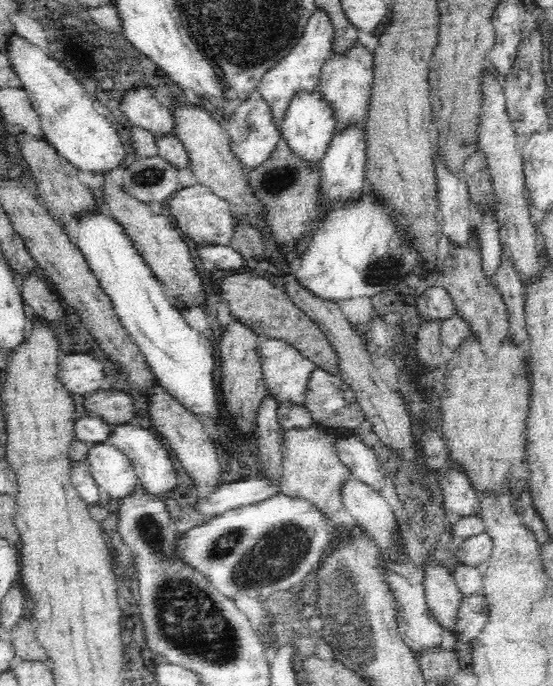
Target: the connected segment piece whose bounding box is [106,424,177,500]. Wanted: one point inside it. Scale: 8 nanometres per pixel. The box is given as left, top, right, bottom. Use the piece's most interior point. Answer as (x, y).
(151, 461)

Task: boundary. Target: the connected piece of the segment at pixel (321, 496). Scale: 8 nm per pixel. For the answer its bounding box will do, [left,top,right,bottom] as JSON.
[279,421,357,517]

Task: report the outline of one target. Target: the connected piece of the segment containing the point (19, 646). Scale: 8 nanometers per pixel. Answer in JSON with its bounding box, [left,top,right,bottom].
[9,618,48,662]

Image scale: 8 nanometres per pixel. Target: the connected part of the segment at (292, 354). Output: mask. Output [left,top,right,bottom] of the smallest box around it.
[258,336,317,403]

